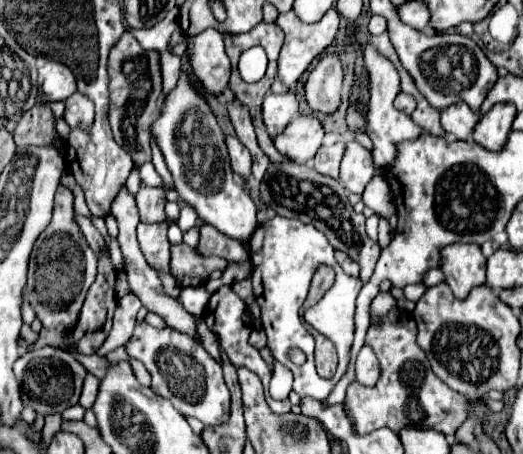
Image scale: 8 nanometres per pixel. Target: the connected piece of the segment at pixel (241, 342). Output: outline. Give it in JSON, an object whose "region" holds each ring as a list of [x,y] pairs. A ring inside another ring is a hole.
{"region":[[[221,287],[219,291],[215,291],[209,303],[211,303],[211,305],[209,305],[209,307],[205,309],[205,313],[203,313],[203,321],[205,321],[207,327],[213,329],[213,333],[219,337],[219,343],[221,343],[223,351],[227,353],[229,361],[233,363],[233,367],[237,367],[237,369],[239,369],[239,367],[247,367],[247,369],[251,369],[253,373],[257,373],[259,379],[263,381],[265,395],[267,395],[267,403],[269,403],[271,411],[273,411],[275,415],[285,415],[285,413],[289,413],[289,411],[291,411],[289,399],[285,399],[285,401],[275,401],[273,397],[269,397],[271,371],[269,371],[267,363],[263,361],[263,357],[259,355],[259,351],[257,351],[253,345],[249,345],[249,335],[251,335],[251,331],[253,331],[253,325],[251,325],[251,315],[249,315],[247,305],[231,291],[231,287]],[[211,323],[213,323],[213,327],[211,327]]]}

